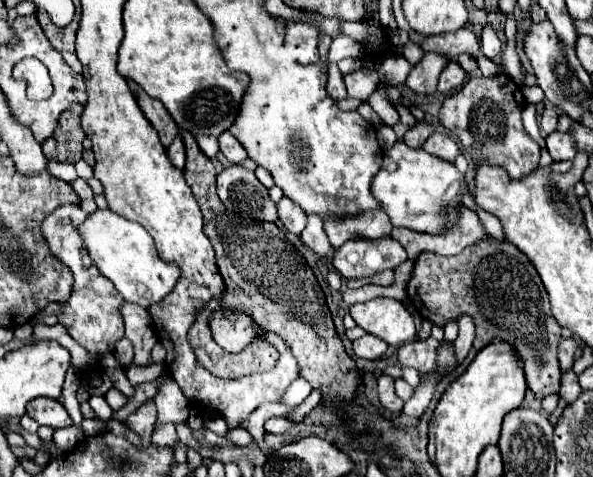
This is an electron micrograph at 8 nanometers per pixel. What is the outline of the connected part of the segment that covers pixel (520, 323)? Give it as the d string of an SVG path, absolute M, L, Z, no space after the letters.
M476 241L462 253L444 257L436 253L422 253L412 271L410 301L418 313L444 327L448 319L470 315L476 323L474 347L482 349L494 339L506 341L514 347L524 363L526 383L538 399L560 389L560 365L558 365L558 343L560 325L552 317L548 293L542 279L530 259L508 241Z

